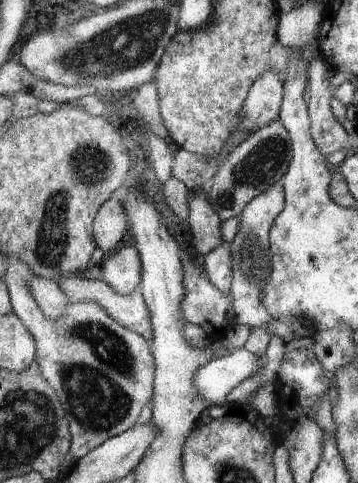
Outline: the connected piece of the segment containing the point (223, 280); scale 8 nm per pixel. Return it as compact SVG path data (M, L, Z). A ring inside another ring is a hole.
M224 242L212 252L204 255L202 270L206 280L215 286L222 294L228 294L231 284L231 260L229 246Z

